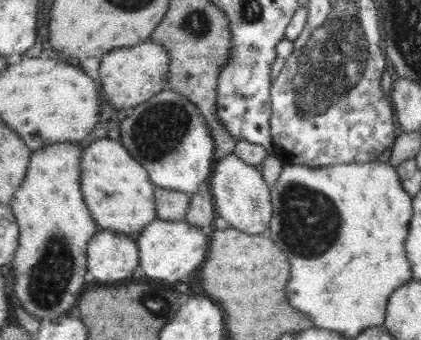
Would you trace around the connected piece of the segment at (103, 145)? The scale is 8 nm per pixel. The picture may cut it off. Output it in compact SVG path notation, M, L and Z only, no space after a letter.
M98 139L88 147L83 147L79 176L84 203L99 229L107 229L136 239L137 235L156 218L155 185L142 164L118 141Z

